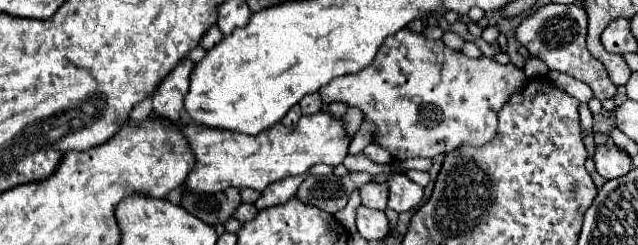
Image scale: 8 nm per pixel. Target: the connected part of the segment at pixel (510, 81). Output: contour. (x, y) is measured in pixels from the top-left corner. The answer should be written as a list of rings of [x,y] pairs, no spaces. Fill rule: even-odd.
[[[405,27],[393,37],[387,37],[387,41],[381,45],[377,57],[369,67],[365,67],[359,73],[333,79],[329,85],[319,89],[319,93],[325,103],[343,101],[351,107],[361,109],[365,113],[365,119],[377,125],[375,141],[389,149],[393,159],[411,159],[445,155],[465,143],[487,143],[497,129],[497,111],[513,93],[523,89],[525,81],[525,73],[513,63],[501,65],[485,55],[481,55],[479,59],[469,59],[461,51],[445,47],[443,41],[425,39],[423,35],[415,35]]]

